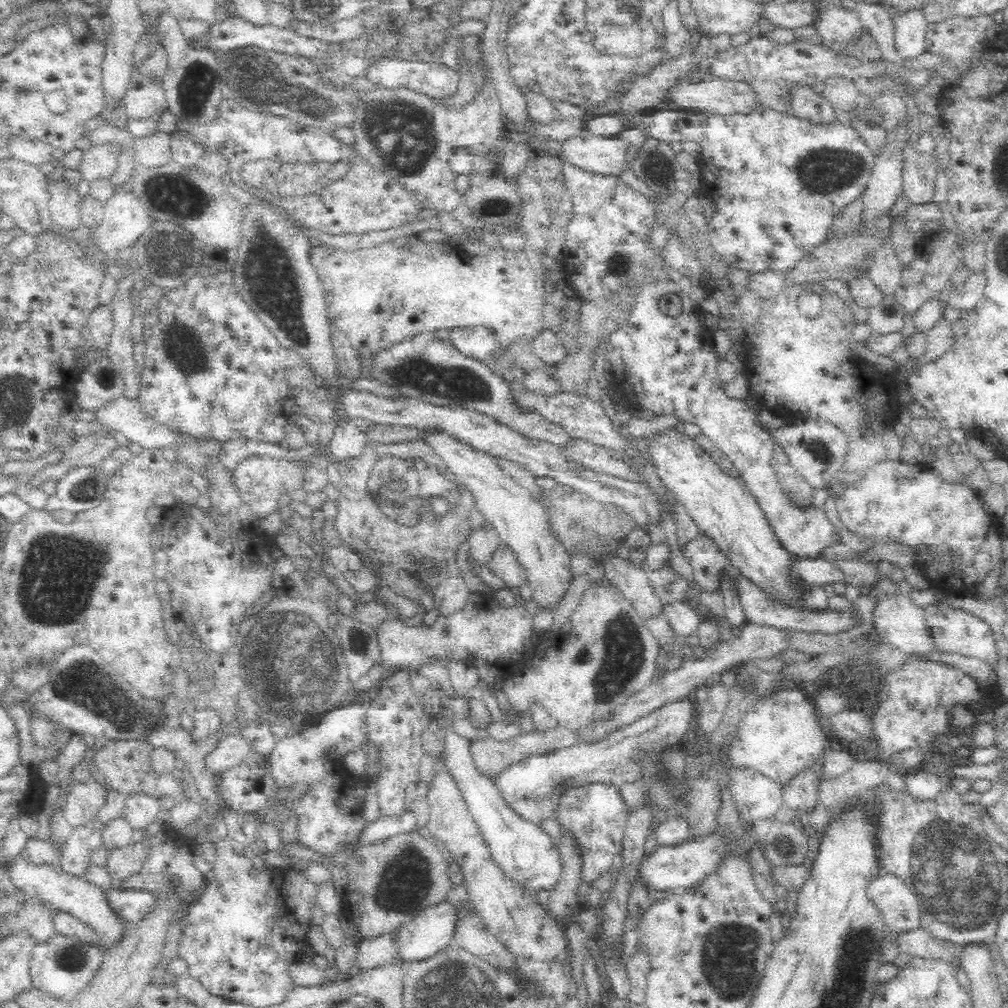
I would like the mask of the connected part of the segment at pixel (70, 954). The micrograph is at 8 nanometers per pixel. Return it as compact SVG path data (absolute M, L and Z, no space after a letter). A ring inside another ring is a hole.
M55 933L47 942L36 945L29 964L33 986L48 995L72 1001L95 977L104 964L106 950L97 940L82 941Z

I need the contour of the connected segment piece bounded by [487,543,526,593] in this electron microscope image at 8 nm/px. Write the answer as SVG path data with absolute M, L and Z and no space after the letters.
M502 543L494 552L493 559L490 560L487 567L498 578L506 582L508 588L522 593L526 575L523 574L522 567L518 566L518 561L516 561L510 547Z

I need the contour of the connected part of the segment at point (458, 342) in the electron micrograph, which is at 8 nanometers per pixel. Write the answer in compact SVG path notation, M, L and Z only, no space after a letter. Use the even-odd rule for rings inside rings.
M456 327L445 332L444 337L449 338L462 354L470 358L487 362L500 353L500 348L491 338L490 331L482 330L480 327L475 329Z

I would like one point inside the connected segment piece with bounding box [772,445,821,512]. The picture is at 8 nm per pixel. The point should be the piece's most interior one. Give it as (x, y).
(804, 497)

